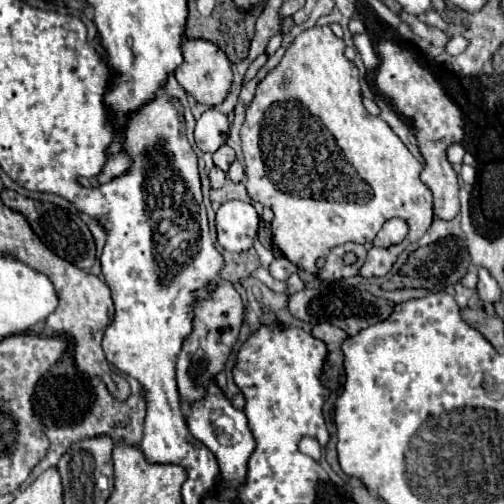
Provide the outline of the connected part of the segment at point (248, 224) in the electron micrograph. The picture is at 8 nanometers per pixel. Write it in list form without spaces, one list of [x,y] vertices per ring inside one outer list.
[[[228,201],[216,211],[218,243],[226,251],[246,251],[254,245],[260,215],[250,203]]]

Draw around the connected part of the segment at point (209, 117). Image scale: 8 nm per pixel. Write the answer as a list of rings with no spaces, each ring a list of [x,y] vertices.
[[[208,109],[206,113],[202,113],[202,117],[196,121],[194,137],[196,137],[196,145],[202,151],[208,151],[208,153],[218,151],[218,147],[224,145],[228,139],[226,115],[218,113],[216,109]]]

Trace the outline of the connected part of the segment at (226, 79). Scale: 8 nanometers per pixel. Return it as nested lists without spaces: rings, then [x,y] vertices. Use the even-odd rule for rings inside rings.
[[[184,39],[182,53],[184,53],[184,63],[174,73],[178,83],[198,103],[204,103],[210,107],[220,105],[228,97],[228,91],[230,91],[232,79],[234,79],[232,69],[230,69],[230,59],[226,57],[226,53],[222,49],[218,49],[214,43],[202,41],[202,39]]]

